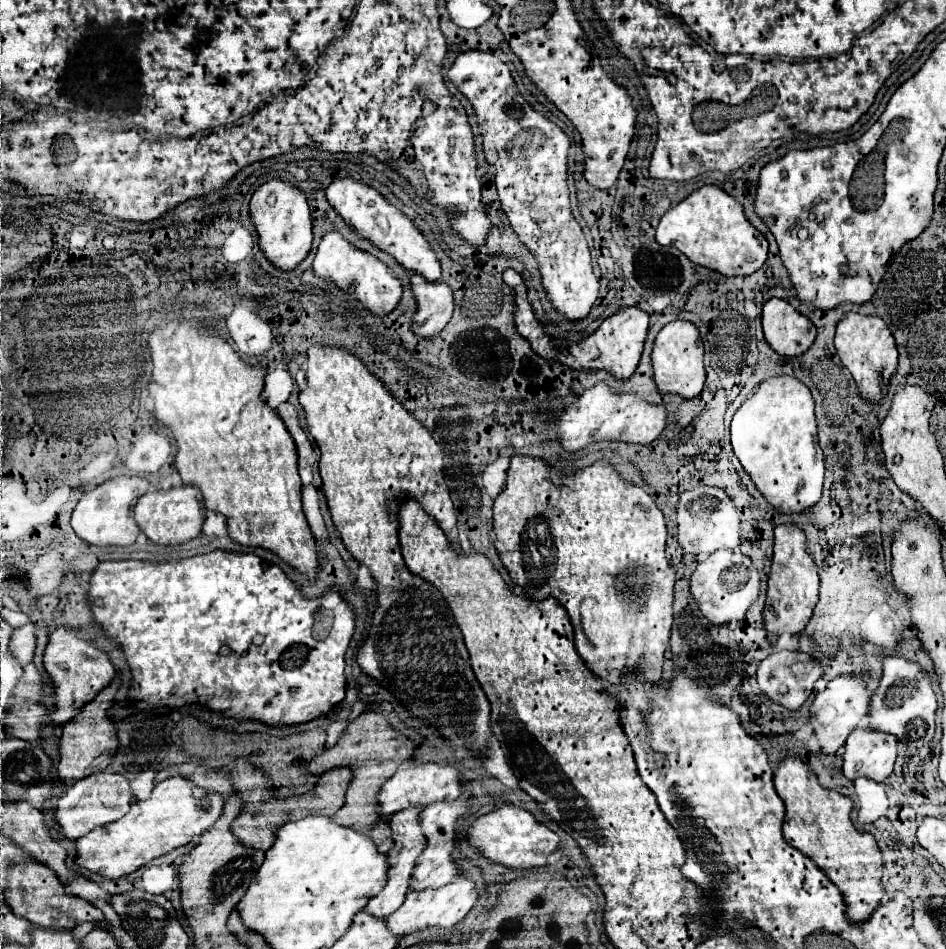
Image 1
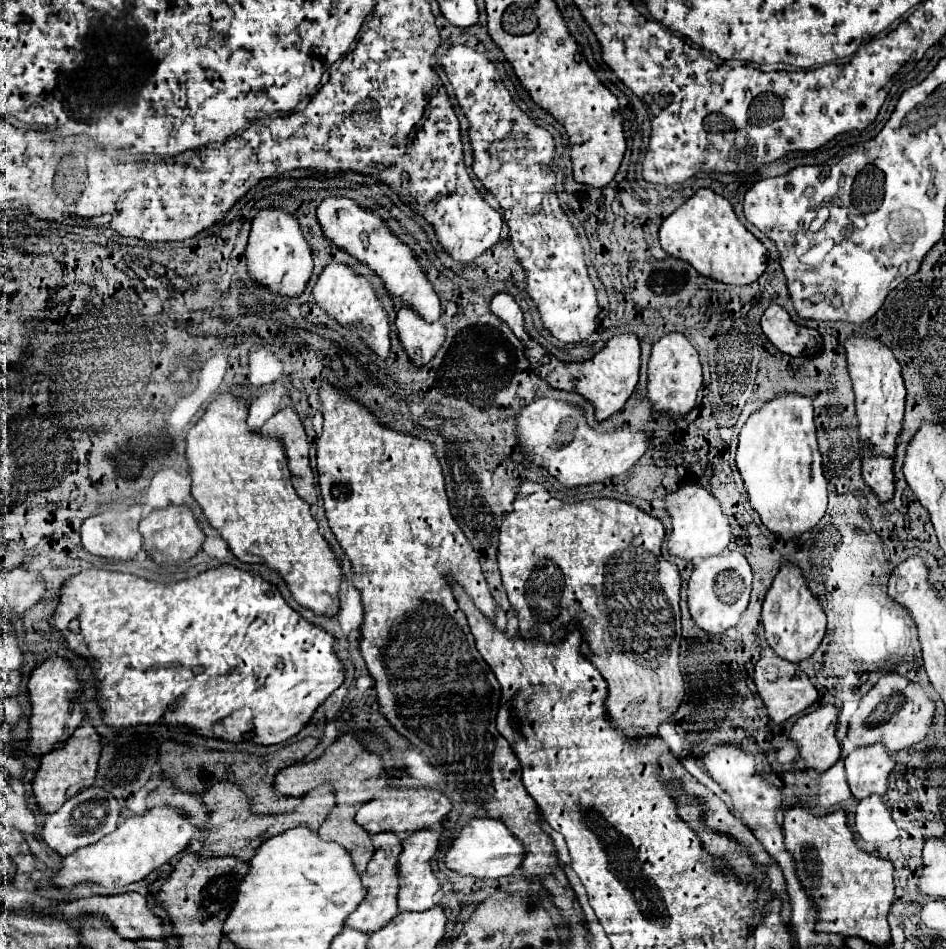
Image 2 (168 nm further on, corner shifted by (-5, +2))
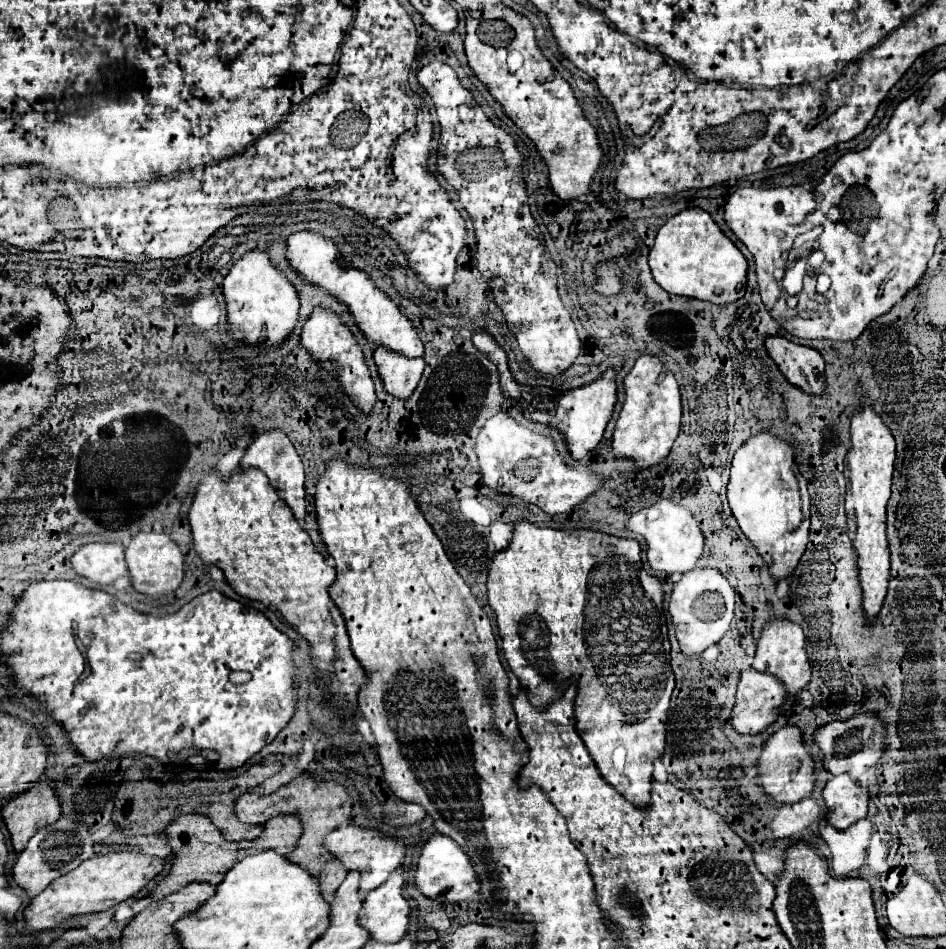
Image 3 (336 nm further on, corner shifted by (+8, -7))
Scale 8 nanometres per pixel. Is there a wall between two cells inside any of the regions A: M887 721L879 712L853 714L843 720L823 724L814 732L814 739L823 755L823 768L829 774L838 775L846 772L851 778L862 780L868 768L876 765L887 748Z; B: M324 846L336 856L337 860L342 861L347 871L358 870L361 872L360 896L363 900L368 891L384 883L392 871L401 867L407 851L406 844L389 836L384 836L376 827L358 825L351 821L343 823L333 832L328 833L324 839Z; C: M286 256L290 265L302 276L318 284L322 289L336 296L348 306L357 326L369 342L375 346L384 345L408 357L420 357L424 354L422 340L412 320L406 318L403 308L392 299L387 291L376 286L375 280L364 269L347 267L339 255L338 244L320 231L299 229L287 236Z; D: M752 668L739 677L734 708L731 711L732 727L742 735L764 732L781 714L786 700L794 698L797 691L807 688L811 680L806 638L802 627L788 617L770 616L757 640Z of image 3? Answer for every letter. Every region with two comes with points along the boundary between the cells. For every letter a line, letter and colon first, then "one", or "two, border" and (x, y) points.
A: one
B: one
C: one
D: two, border (752, 667), (771, 673), (783, 684), (790, 697)

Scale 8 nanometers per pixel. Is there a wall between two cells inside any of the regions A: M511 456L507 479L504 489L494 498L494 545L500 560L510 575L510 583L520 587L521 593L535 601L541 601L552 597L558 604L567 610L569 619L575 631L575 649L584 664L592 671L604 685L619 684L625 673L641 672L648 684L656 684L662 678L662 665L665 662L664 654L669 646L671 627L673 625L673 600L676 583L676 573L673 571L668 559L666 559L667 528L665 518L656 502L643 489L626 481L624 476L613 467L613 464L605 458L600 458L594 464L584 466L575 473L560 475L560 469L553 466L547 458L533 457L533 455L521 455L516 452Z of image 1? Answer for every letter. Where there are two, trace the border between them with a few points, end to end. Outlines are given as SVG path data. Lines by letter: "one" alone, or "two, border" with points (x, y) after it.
A: one

